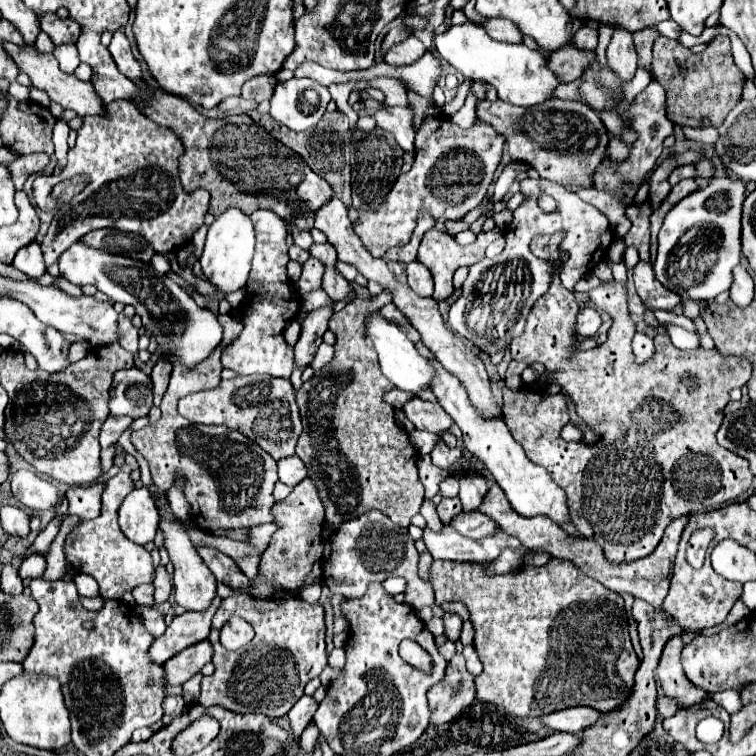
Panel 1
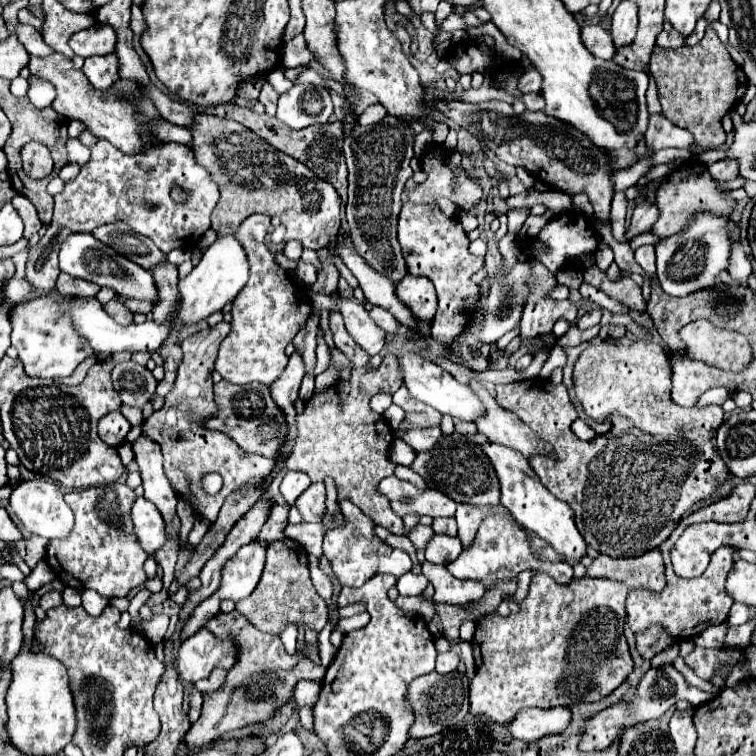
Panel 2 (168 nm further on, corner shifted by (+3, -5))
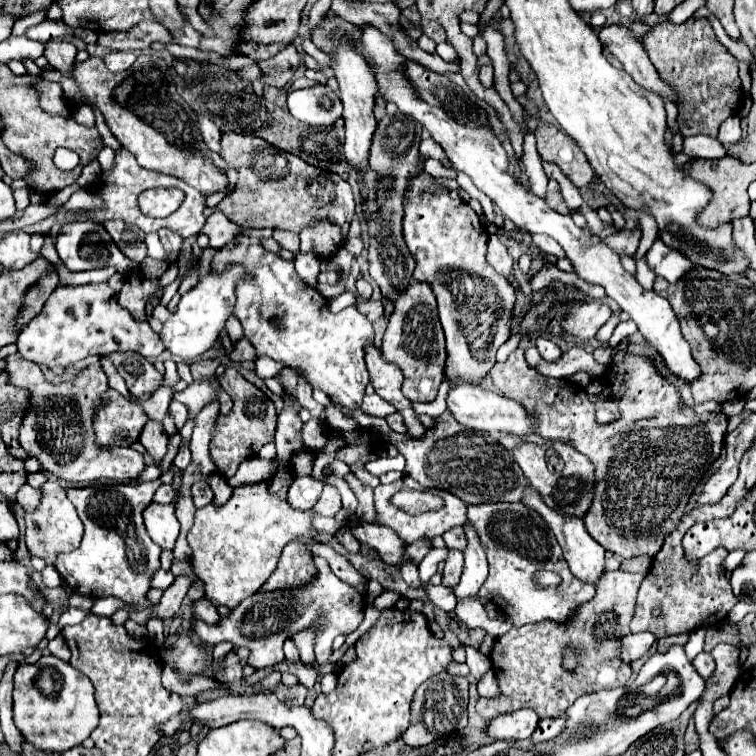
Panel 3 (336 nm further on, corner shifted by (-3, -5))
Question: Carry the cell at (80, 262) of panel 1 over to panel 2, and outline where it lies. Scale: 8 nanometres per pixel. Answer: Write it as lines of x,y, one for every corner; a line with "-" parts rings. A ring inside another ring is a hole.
71,234
59,252
59,268
61,272
97,284
99,288
113,288
117,298
123,300
149,300
153,306
159,300
159,292
153,280
153,274
125,256
117,254
113,248
97,242
91,234

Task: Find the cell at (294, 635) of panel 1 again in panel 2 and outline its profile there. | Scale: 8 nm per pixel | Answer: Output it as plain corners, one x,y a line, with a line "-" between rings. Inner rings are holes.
237,610
219,612
205,624
205,628
209,628
209,632
219,640
235,642
237,662
227,672
225,684
219,690
203,692
201,718
187,732
187,744
201,746
209,740
225,738
233,730
245,728
255,722
265,722
293,698
293,690
299,680
321,680
325,676
325,668
313,664
313,660
309,658
307,644
303,644
303,648
295,654
287,654
279,636
257,630
247,618
241,618

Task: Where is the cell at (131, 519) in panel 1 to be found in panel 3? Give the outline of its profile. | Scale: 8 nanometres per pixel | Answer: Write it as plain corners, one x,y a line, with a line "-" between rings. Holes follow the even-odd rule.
153,502
143,512
143,518
151,540
163,550
173,550
175,540
179,536
179,520
175,518
175,506

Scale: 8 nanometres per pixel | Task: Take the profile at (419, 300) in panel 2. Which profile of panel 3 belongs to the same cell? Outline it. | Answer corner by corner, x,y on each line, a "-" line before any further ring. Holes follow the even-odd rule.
413,282
403,296
395,302
395,310
389,318
381,354
387,362
401,368
403,380
403,394
411,402
433,402
439,390
439,384
445,380
445,336
437,316
437,302
431,294
431,286
425,282

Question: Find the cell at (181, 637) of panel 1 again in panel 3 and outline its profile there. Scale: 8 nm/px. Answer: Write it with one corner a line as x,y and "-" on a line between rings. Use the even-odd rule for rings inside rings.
251,482
233,488
231,498
223,506
215,506
213,502
199,508
195,512
195,524
187,532
187,542
191,546
191,566
197,578
205,584
205,598
209,598
215,606
235,608
243,598
255,594
267,578
277,568
277,560
281,550
295,538
313,538
313,514
315,512
299,512
293,510
285,500
273,496
269,492
267,482

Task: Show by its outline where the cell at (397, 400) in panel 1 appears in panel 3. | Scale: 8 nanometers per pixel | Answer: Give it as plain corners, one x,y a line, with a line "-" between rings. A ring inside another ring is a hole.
371,394
371,396
365,396
365,398
363,398
361,410
363,410
365,414
369,414
369,416
381,416
381,418
385,418
385,416
389,416
389,414
395,412
395,406
391,406
391,404
385,402
383,398
379,398
377,394

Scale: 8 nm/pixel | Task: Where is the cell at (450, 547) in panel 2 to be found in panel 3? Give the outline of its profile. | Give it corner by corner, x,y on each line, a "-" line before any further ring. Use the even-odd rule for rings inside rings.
449,550
449,556
443,568
443,586
455,588
459,584
461,572
463,572
463,554
459,550

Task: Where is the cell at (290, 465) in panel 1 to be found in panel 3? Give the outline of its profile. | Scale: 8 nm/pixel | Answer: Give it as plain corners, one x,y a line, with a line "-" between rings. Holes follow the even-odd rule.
297,476
289,488
287,502
295,510
311,510
319,500
321,490
323,490
323,484
313,476

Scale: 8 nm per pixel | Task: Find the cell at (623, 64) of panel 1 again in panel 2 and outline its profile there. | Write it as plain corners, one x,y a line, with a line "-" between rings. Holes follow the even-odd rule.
621,2
613,12
613,24
609,30
615,50
629,46
635,38
635,30
637,30
637,6
633,6
633,2

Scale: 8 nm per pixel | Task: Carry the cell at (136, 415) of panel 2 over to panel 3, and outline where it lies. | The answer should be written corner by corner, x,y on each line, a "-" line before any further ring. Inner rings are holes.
104,356
101,357
100,361
101,361
100,362
101,366
108,378
109,386
111,388
114,388
121,394
123,394
123,396
125,396
127,400
131,401
130,394
129,394
130,392
126,386
125,381
119,375
119,373
111,363
111,361
108,358
105,358

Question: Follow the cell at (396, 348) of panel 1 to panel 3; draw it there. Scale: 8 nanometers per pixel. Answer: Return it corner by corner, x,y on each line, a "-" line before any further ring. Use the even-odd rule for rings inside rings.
457,386
451,388
447,394
447,408
453,412
455,420
471,430
479,430
479,432
505,432
505,434
513,434
513,436
529,436
533,434
533,424
531,424
531,416
527,412
527,408
511,398
505,398
497,392
485,390
481,386

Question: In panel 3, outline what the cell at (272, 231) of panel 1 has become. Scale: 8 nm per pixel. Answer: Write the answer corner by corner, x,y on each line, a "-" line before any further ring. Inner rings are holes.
237,236
231,244
217,250
211,262
211,272
223,272
227,264
241,264
247,272
235,286
235,310
233,316
241,322
245,338
255,346
257,356
269,356
277,362
283,362
289,368
301,370
301,376
311,384
311,388
323,390
329,398
335,398
341,408
355,410
361,406
365,396
365,386
369,384
369,374
365,370
365,348
373,344
373,326
371,322
357,312
355,306
333,314
325,306
325,298
311,286
307,286
295,272
293,260
283,260
281,256
265,250
261,242
253,236

